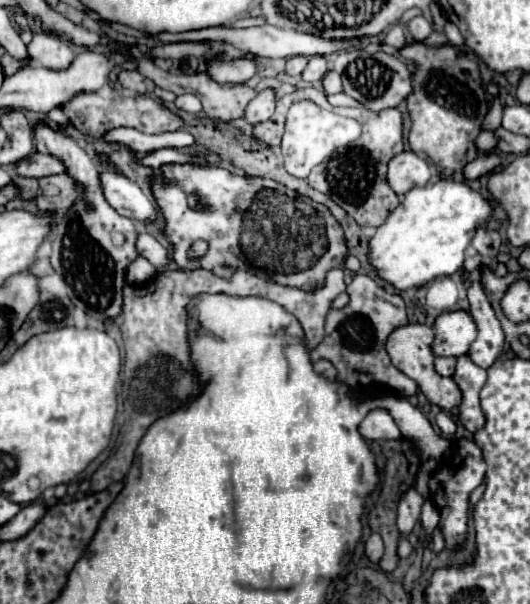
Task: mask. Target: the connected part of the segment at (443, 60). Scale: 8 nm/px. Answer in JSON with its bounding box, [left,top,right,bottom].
[400,41,488,175]

